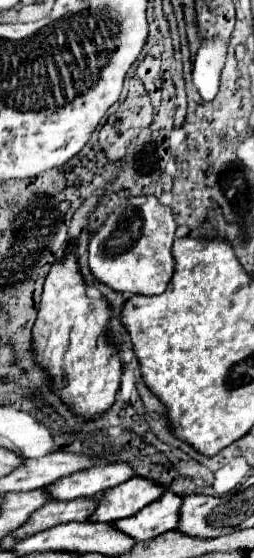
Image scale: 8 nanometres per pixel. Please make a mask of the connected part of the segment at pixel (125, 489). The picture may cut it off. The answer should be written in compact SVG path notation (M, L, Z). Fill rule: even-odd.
M135 476L115 488L109 488L107 492L101 492L97 496L99 508L91 514L89 522L113 522L119 518L129 518L161 494L163 486L157 486L147 478Z

